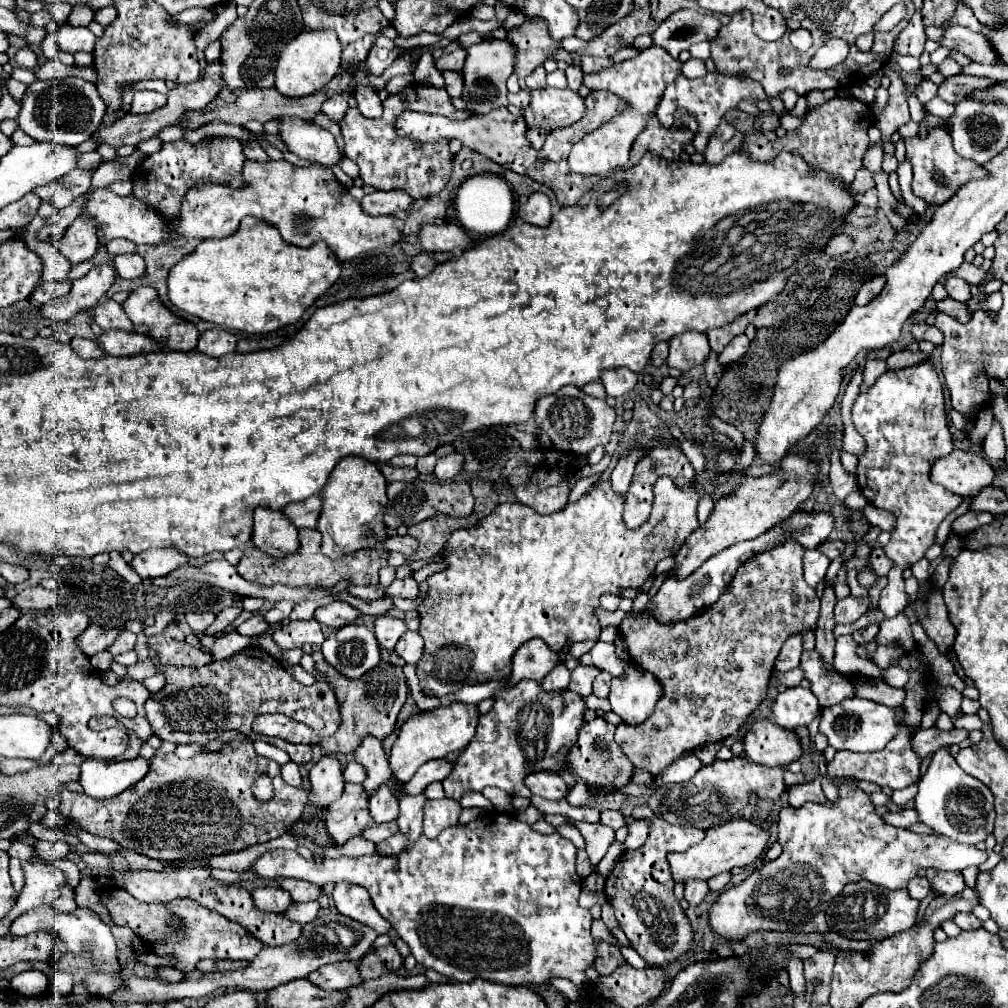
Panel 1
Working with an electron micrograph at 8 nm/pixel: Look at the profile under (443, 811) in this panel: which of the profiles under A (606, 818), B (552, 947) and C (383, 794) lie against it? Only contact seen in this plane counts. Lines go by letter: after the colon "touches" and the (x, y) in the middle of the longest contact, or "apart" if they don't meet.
A: apart
B: touches (439, 832)
C: apart

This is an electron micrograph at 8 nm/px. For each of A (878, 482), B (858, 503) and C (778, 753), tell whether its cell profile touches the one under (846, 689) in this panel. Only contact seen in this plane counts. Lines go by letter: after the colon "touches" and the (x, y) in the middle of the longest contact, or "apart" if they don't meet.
A: apart
B: apart
C: apart

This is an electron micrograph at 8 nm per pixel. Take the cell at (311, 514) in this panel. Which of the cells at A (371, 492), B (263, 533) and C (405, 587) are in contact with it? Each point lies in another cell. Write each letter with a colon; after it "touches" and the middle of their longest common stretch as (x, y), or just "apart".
A: touches (321, 509)
B: touches (290, 519)
C: apart

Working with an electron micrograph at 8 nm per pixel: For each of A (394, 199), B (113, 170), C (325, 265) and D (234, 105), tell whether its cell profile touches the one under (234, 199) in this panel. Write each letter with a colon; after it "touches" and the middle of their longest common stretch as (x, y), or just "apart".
A: touches (372, 215)
B: touches (97, 188)
C: touches (279, 235)
D: apart

